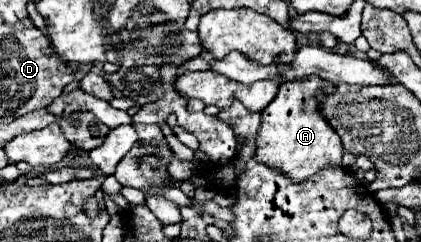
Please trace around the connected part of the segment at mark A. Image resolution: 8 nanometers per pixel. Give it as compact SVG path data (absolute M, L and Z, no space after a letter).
M311 76L307 80L283 82L273 102L261 112L263 120L255 140L257 144L255 160L259 160L261 164L265 162L267 166L279 170L281 174L289 176L293 182L303 182L327 166L333 166L333 168L343 166L341 138L335 134L335 130L327 124L327 120L321 116L317 108L315 90L319 88L325 90L327 94L333 92L333 86L321 80L319 76Z

